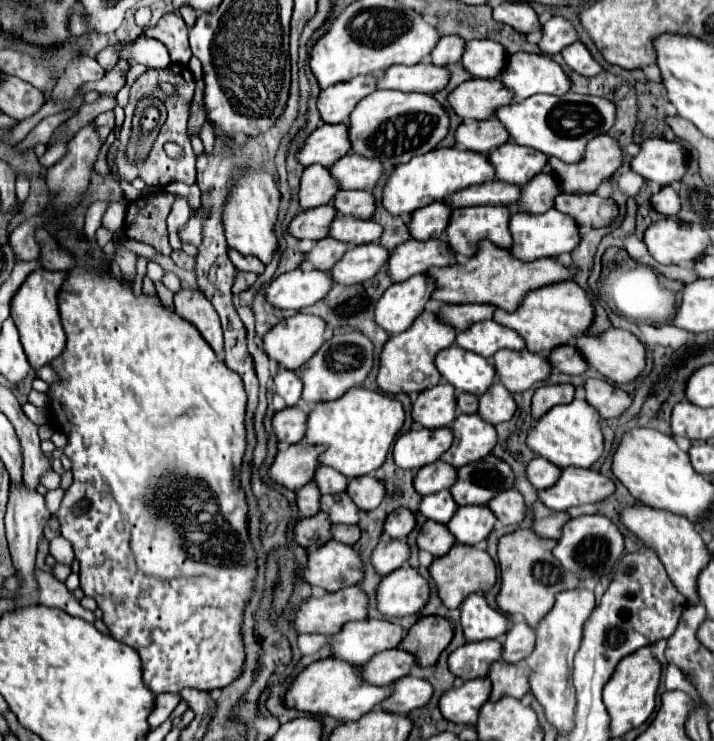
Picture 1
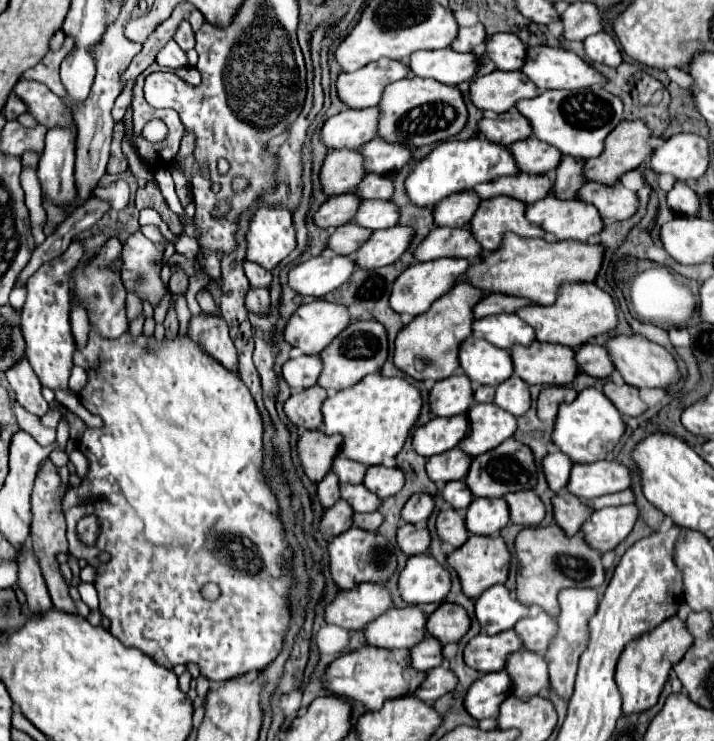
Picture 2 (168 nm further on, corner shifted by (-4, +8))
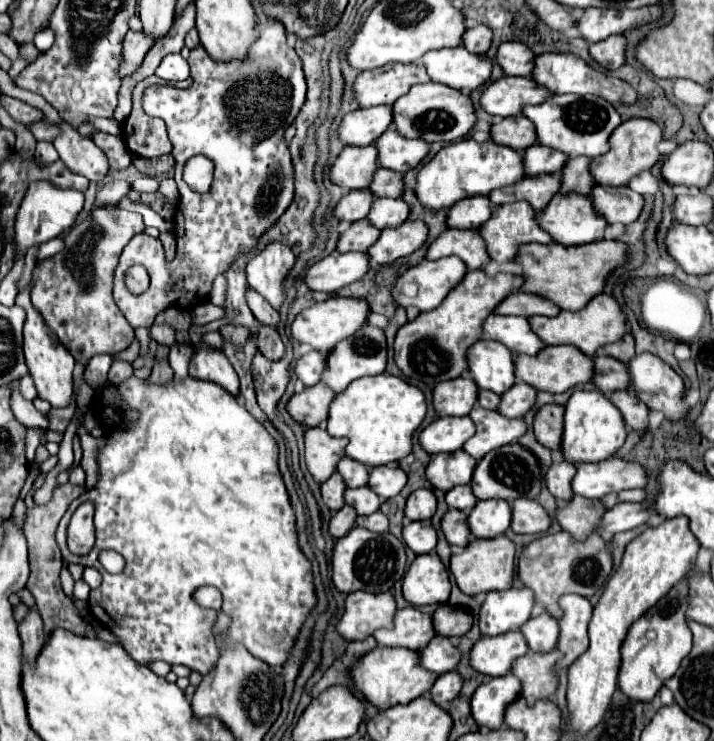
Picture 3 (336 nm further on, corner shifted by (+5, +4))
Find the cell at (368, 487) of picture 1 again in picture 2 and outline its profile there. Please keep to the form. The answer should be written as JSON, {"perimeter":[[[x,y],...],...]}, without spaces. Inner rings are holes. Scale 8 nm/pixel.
{"perimeter":[[[385,465],[369,467],[367,473],[365,473],[365,479],[363,479],[363,485],[369,491],[373,491],[379,499],[387,499],[387,497],[399,493],[403,483],[405,483],[403,473],[397,467],[389,469]]]}

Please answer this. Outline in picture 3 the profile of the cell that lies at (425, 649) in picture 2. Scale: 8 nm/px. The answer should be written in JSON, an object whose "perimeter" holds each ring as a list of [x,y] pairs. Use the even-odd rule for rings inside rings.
{"perimeter":[[[436,635],[430,641],[430,645],[422,651],[420,661],[422,661],[424,669],[428,669],[428,671],[432,671],[436,675],[442,675],[442,673],[454,671],[456,663],[460,663],[460,659],[462,659],[462,653],[452,643],[452,639]]]}

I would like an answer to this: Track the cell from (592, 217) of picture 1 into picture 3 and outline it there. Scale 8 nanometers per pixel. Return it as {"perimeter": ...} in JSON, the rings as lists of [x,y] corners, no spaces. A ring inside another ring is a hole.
{"perimeter":[[[596,185],[590,197],[596,211],[600,211],[608,223],[628,225],[640,217],[640,211],[644,207],[644,197],[630,187],[612,187],[610,193],[602,185]]]}

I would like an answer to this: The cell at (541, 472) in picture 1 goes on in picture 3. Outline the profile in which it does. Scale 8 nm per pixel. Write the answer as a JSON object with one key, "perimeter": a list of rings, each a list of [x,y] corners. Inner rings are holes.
{"perimeter":[[[554,463],[546,473],[546,485],[556,499],[568,501],[572,499],[572,475],[576,467],[572,463]]]}

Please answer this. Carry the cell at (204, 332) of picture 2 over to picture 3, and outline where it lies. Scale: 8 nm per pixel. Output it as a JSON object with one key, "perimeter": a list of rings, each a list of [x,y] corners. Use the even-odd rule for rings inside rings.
{"perimeter":[[[200,349],[194,353],[190,361],[190,377],[196,377],[200,381],[212,381],[238,397],[240,385],[238,385],[238,375],[232,371],[232,365],[228,359],[222,355],[222,351],[214,349]]]}

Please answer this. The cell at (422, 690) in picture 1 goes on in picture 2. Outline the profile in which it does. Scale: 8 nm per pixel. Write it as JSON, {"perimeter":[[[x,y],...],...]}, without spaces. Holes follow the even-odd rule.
{"perimeter":[[[435,667],[431,671],[427,671],[425,681],[421,683],[421,687],[413,693],[417,699],[421,699],[427,705],[433,705],[433,701],[437,701],[441,695],[453,691],[457,685],[457,677],[453,675],[453,671],[443,669],[443,667]]]}

